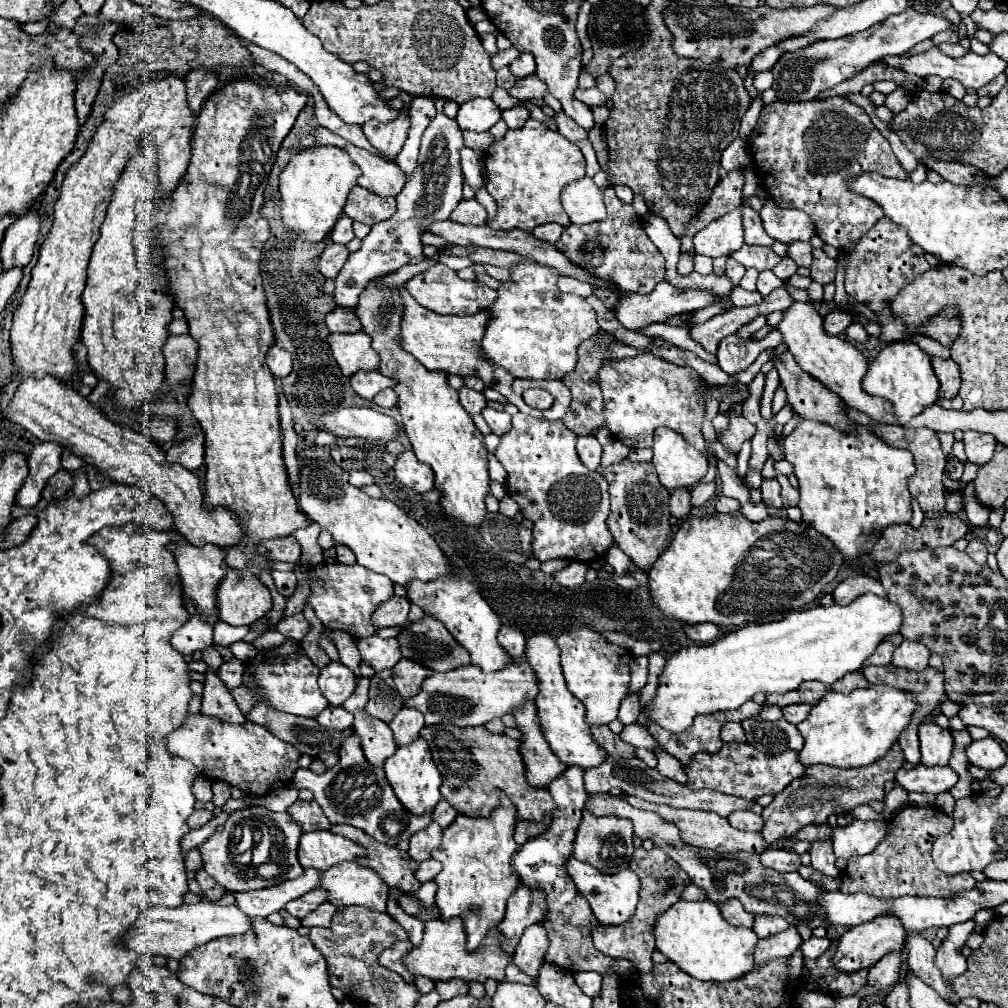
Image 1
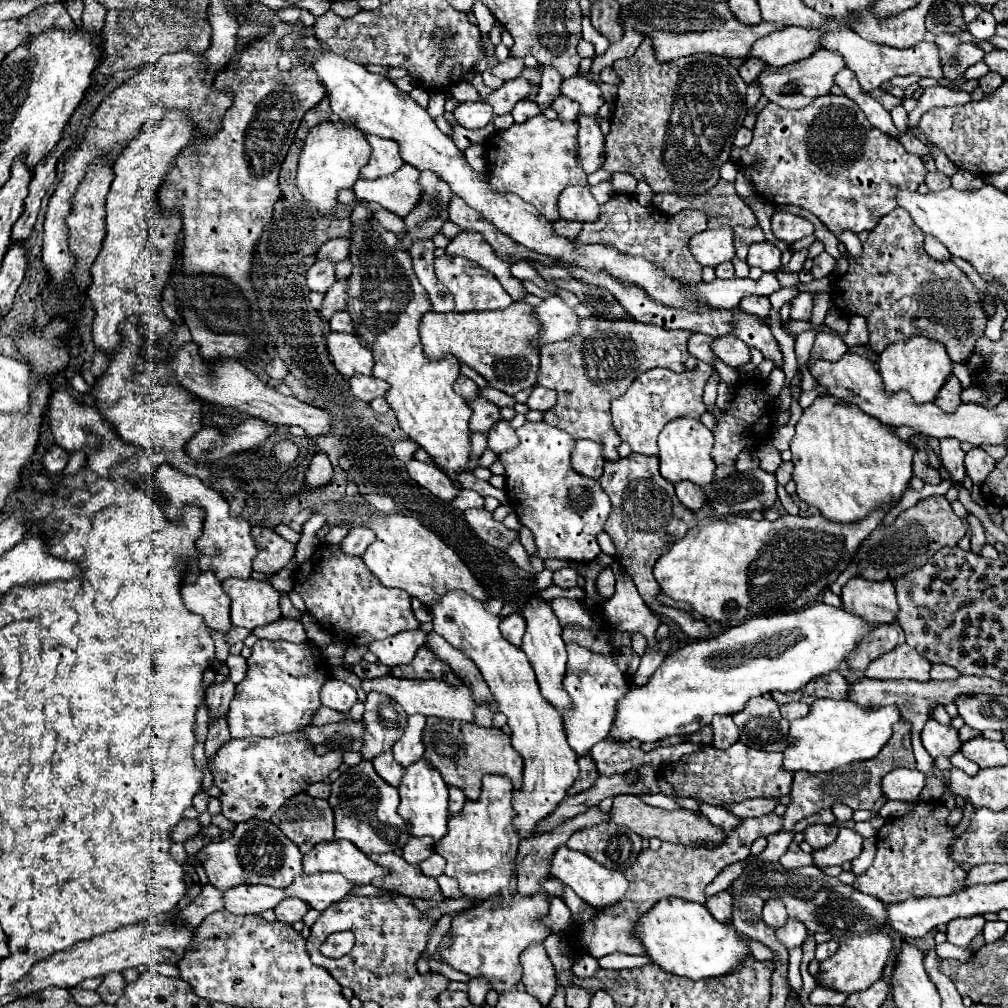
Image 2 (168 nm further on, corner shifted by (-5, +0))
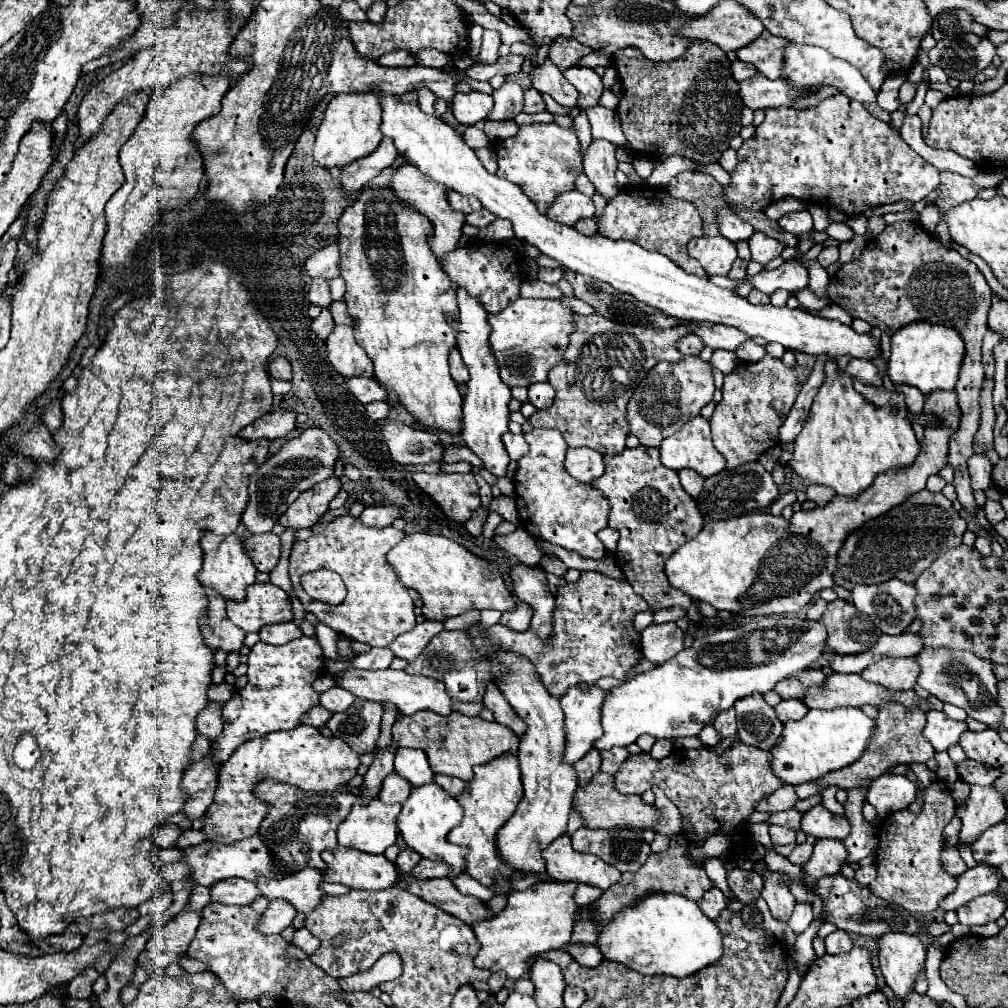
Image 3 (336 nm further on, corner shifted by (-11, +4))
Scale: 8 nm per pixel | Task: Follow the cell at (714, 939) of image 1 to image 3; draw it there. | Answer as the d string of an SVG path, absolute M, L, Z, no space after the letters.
M650 894L636 904L622 908L614 920L610 920L604 928L602 934L598 936L598 948L606 960L620 962L640 974L646 976L656 976L656 974L668 974L676 978L686 978L706 964L718 962L722 956L722 934L718 932L718 926L712 924L710 918L702 914L696 902L678 896L678 894Z

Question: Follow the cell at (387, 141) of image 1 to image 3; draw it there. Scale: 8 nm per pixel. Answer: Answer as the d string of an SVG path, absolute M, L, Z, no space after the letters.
M382 138L378 148L350 164L344 166L340 174L340 188L344 196L350 196L352 192L358 192L364 184L368 184L372 178L376 178L388 164L392 164L398 156L398 150L394 148L394 142L390 138Z

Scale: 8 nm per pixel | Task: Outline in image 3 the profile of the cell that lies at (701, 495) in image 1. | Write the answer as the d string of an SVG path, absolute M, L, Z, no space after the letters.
M764 356L758 362L738 364L734 372L724 376L722 400L710 418L716 450L726 458L726 468L756 462L768 448L778 444L778 428L786 420L802 384L808 380L810 368L784 366L780 358Z

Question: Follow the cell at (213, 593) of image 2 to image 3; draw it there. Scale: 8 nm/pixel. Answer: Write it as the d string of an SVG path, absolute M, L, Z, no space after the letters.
M206 590L208 594L208 614L206 622L202 622L202 636L212 650L222 650L226 654L238 652L242 648L244 632L234 626L226 616L226 600L218 596L214 590Z

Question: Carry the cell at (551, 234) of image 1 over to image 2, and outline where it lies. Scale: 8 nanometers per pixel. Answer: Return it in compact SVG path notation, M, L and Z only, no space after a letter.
M556 220L552 224L552 228L554 228L554 234L568 238L568 240L574 240L574 236L580 232L582 224L580 222L568 222L568 220Z

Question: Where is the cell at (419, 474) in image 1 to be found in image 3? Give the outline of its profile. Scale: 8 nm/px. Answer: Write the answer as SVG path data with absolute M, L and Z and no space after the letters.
M426 474L412 476L422 492L426 492L446 518L454 522L466 522L474 510L480 508L480 494L474 474Z

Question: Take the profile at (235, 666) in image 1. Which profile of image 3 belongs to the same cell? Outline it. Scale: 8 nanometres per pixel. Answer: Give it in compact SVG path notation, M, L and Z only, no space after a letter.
M210 702L196 718L196 732L204 738L216 738L222 732L222 718L220 718L222 704Z

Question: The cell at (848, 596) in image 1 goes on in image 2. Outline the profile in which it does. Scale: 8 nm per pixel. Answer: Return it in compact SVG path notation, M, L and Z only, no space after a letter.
M862 576L848 580L842 588L842 608L848 612L856 612L858 616L870 618L878 624L888 624L896 618L898 604L892 580L872 582Z

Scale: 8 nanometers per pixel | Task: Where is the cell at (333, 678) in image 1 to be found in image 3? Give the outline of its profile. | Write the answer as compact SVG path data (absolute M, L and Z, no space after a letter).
M330 688L324 694L320 694L320 704L328 712L346 712L346 708L354 702L354 696L350 692L342 692L342 688Z

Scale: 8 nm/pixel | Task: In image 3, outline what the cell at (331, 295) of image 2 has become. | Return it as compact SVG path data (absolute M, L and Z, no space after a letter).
M324 308L324 310L320 312L320 316L312 322L312 330L314 330L314 334L316 334L316 340L318 340L318 342L324 342L326 336L332 332L332 328L334 328L334 320L332 320L332 316L330 316L330 310Z

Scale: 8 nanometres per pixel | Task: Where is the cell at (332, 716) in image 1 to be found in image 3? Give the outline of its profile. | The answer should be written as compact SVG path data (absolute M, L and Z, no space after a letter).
M314 706L314 708L308 710L306 716L302 716L300 720L302 720L302 724L310 724L310 726L314 726L314 728L322 728L322 726L328 722L330 716L332 716L332 714L326 712L326 708Z

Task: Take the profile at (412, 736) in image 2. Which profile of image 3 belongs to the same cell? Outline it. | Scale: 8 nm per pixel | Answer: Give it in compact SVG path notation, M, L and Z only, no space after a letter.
M398 748L396 752L396 774L400 774L404 780L408 780L414 788L432 782L434 772L428 766L426 754L418 752L414 748Z

